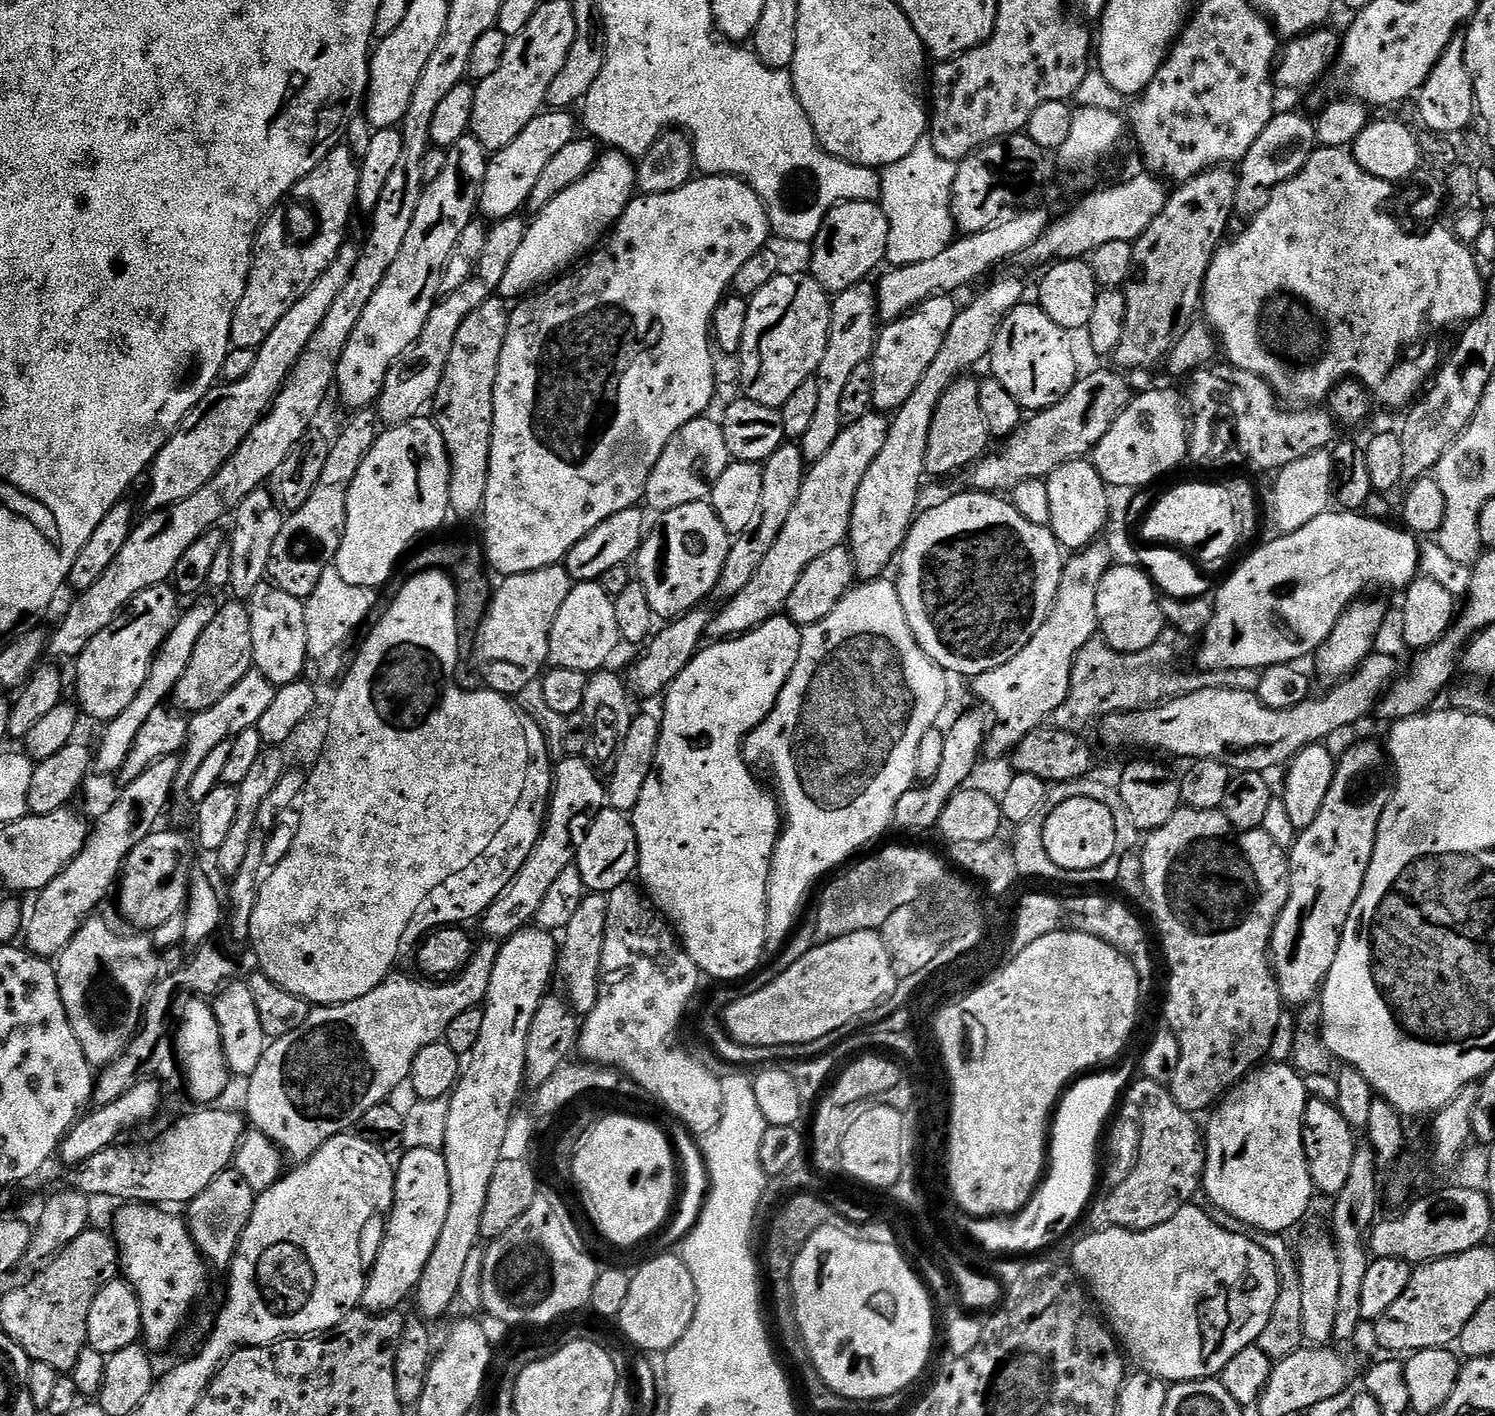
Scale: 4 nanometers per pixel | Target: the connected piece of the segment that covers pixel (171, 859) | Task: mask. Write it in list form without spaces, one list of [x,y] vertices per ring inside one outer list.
[[[151,832],[124,859],[122,875],[118,881],[120,908],[128,915],[129,925],[140,930],[162,926],[173,914],[183,912],[188,903],[188,881],[193,875],[193,845],[180,832]]]

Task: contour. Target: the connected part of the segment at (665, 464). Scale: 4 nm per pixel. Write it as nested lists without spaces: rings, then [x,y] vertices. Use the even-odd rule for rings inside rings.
[[[708,419],[686,422],[686,426],[670,438],[666,450],[662,450],[662,458],[658,458],[658,466],[654,466],[644,491],[644,500],[653,508],[653,513],[669,512],[690,502],[708,500],[718,478],[722,478],[728,469],[730,457],[726,450],[724,429],[717,421],[715,424]]]

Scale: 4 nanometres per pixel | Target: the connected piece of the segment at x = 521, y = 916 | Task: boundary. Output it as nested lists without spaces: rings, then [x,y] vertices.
[[[569,756],[555,765],[552,795],[540,840],[526,858],[522,870],[514,874],[506,890],[502,890],[502,894],[498,894],[496,901],[484,911],[482,923],[485,937],[503,942],[514,933],[529,927],[542,906],[543,896],[550,891],[550,885],[558,879],[562,870],[566,870],[566,866],[575,861],[581,836],[588,831],[592,819],[606,807],[605,781],[596,777],[591,766],[587,759],[579,756]]]

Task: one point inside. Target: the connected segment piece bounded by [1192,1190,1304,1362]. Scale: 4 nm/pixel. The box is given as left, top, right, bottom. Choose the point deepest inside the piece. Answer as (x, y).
(1283, 1334)

